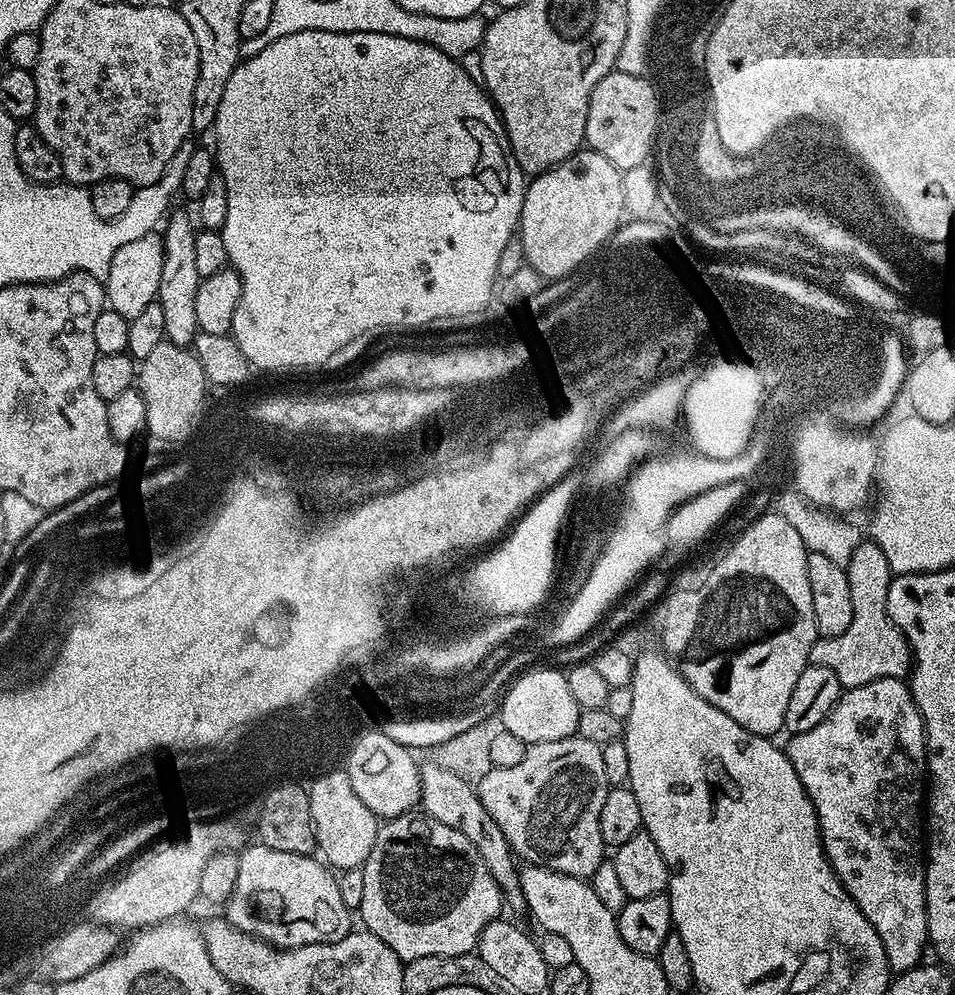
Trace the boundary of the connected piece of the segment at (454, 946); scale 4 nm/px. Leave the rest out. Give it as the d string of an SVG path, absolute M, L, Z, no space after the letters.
M426 814L416 815L393 816L385 819L377 827L376 841L362 865L364 869L362 902L358 909L360 920L364 923L361 925L378 938L382 938L382 942L386 942L386 946L390 946L390 950L394 950L394 954L398 954L401 962L407 962L414 958L430 958L431 956L461 956L475 949L485 926L501 915L500 907L503 909L506 904L504 893L500 891L498 882L494 882L490 870L486 870L486 862L482 862L478 850L474 850L474 842L470 842L470 838L466 838L466 834L462 834L462 830L454 830L450 826L442 826L442 822L438 822Z

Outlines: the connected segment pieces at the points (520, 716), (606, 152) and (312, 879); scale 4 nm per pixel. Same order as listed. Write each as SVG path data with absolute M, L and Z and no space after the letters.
M529 667L520 672L507 686L499 702L498 715L505 723L505 731L522 738L525 744L538 742L558 742L567 736L576 735L580 707L570 694L568 677L559 667Z
M615 70L606 74L590 94L584 139L591 151L602 154L621 173L639 164L648 164L657 143L661 101L655 83L644 76Z
M259 842L253 844L253 848L245 847L239 853L238 880L226 901L226 918L239 932L264 940L276 948L329 944L348 935L350 910L346 902L342 902L342 894L338 894L337 877L319 859L302 854L282 854L282 850L270 850Z

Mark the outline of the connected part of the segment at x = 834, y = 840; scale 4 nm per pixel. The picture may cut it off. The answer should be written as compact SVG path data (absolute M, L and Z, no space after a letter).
M878 678L874 682L866 682L866 686L850 688L840 693L840 700L832 707L830 714L814 730L795 733L786 744L786 751L798 778L802 778L802 786L810 798L820 823L820 835L824 841L824 852L836 871L836 877L842 882L844 889L854 898L858 910L866 914L866 922L878 930L878 938L882 938L882 946L886 949L889 969L893 973L908 972L917 967L925 959L924 948L929 947L928 915L926 914L926 890L924 889L924 866L926 863L926 824L922 819L922 805L926 800L926 741L924 739L924 719L912 697L912 689L901 678Z

